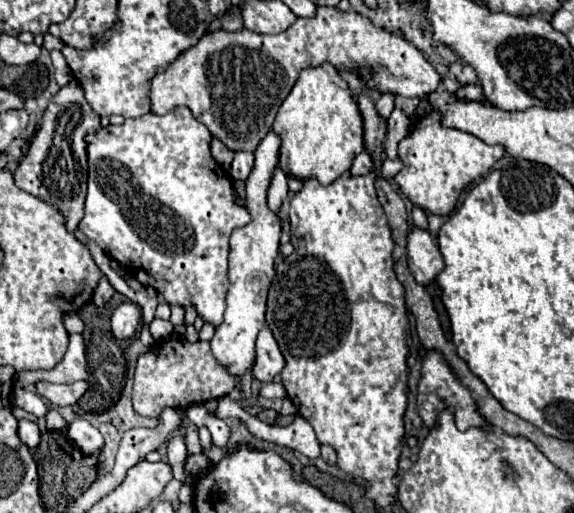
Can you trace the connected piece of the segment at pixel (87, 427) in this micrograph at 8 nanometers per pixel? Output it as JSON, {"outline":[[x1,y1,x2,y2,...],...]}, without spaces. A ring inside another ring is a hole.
{"outline":[[76,418,68,424,68,438,84,452,84,454,96,454,104,446,102,434,84,418]]}

